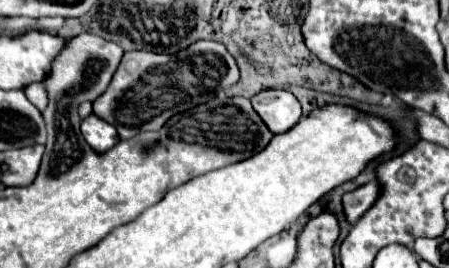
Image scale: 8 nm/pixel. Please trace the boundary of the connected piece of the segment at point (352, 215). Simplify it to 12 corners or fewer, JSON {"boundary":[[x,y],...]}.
{"boundary":[[371,181],[343,195],[345,217],[353,225],[381,195]]}

